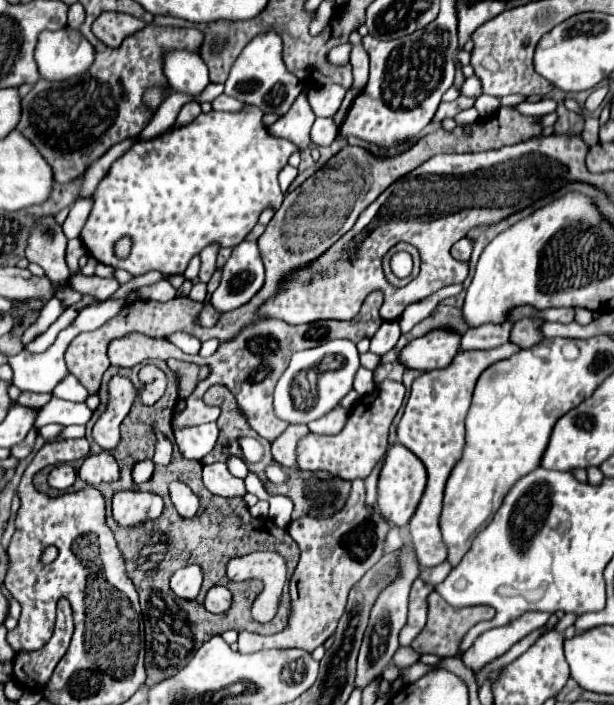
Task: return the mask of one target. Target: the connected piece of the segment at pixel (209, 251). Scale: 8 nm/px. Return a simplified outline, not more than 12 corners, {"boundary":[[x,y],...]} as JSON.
{"boundary":[[206,246],[200,252],[202,268],[200,282],[208,282],[216,270],[218,250],[220,246]]}

